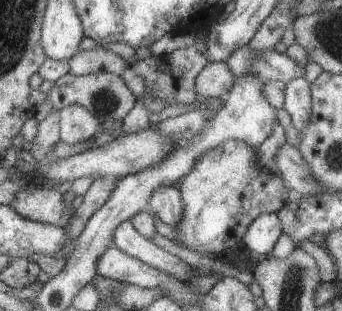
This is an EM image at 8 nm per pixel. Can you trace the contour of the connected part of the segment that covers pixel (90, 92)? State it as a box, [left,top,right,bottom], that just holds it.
[32,71,136,124]

